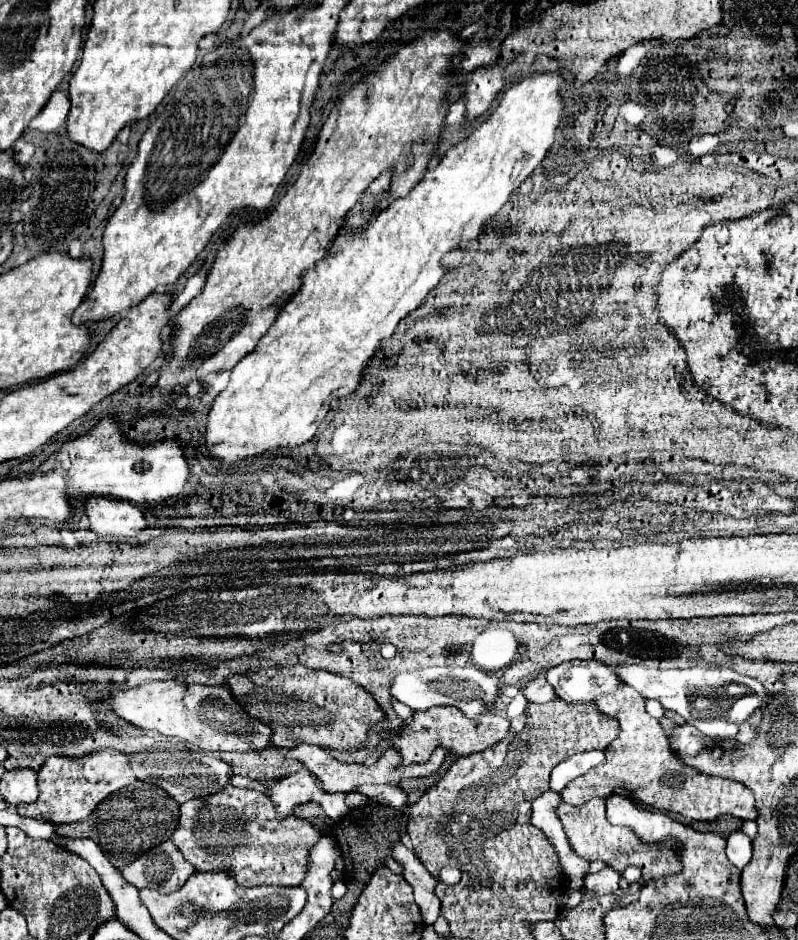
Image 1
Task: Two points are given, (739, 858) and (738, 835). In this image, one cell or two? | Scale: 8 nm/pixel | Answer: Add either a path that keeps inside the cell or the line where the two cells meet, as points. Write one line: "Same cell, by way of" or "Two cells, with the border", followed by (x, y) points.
Same cell, by way of (741, 847)

